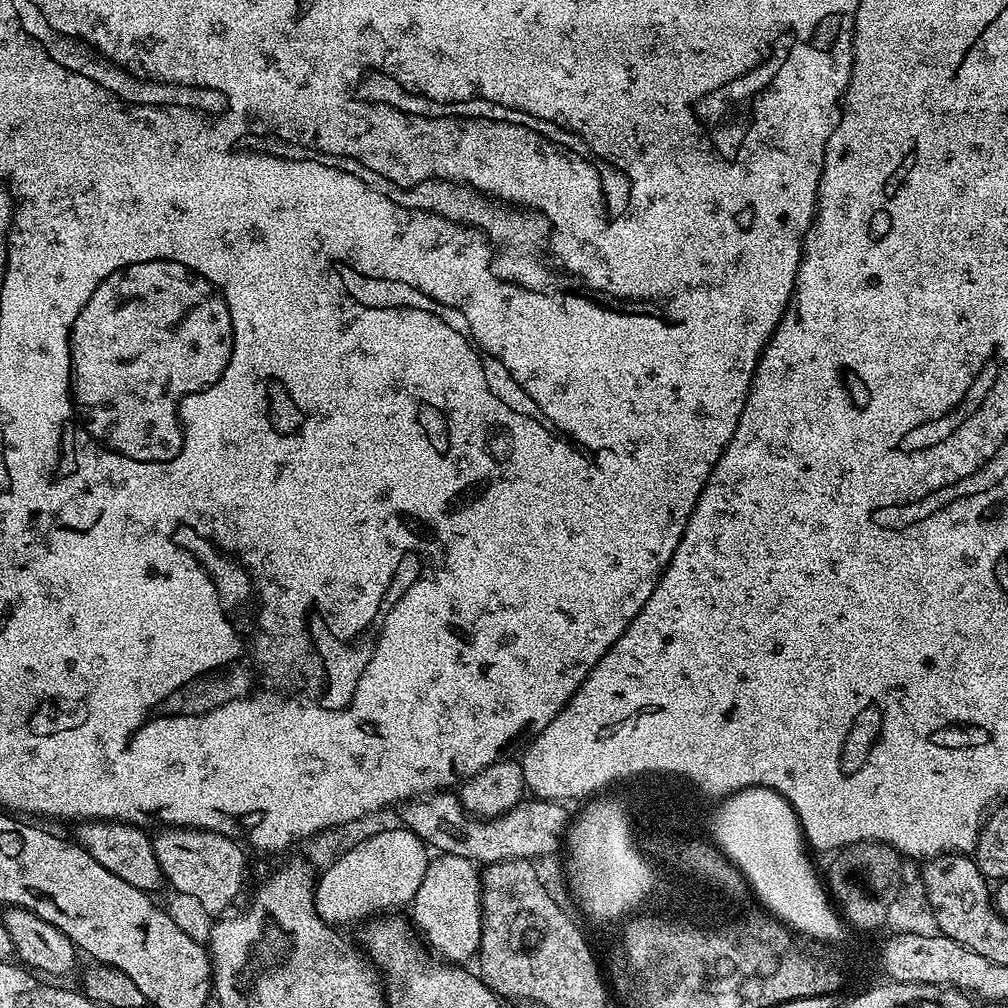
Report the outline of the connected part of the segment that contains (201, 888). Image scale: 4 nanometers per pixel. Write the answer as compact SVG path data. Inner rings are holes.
M168 826L163 830L164 832L155 833L152 836L152 846L154 848L154 858L158 858L158 866L162 866L162 874L164 875L165 881L170 885L173 884L174 887L177 888L178 891L181 892L184 896L189 896L190 899L193 900L194 903L197 904L198 907L201 908L204 912L220 912L216 914L224 914L229 911L228 908L232 903L235 902L236 899L240 896L240 891L244 888L244 852L239 848L238 845L235 844L234 841L231 840L231 835L225 834L220 830L209 830L207 828L190 828L187 826Z

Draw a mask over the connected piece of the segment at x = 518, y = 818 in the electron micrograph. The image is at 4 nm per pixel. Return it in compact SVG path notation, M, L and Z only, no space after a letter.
M448 790L413 798L403 805L399 823L408 828L429 849L449 856L461 856L477 865L503 860L532 860L535 852L552 856L561 851L562 837L570 824L570 815L563 803L539 798L525 798L500 816L477 818L469 816L460 804L459 795Z

